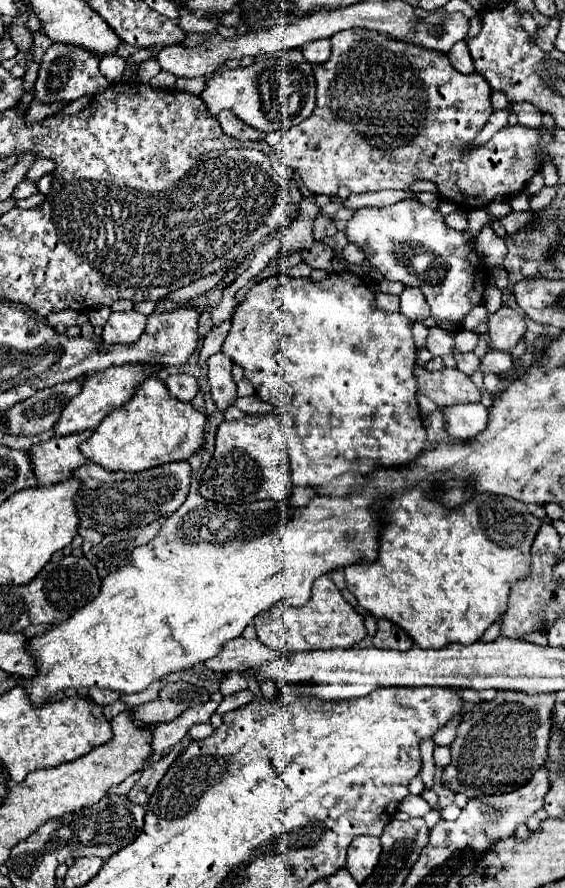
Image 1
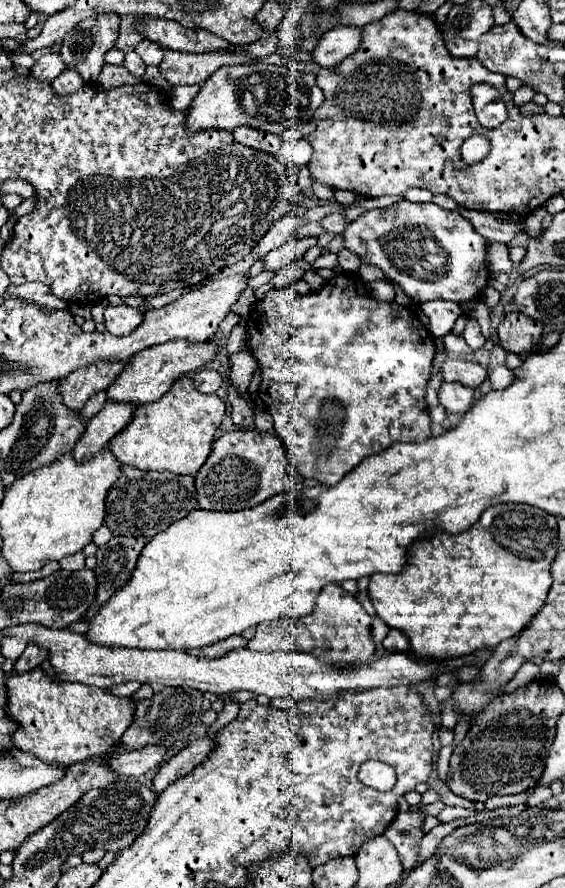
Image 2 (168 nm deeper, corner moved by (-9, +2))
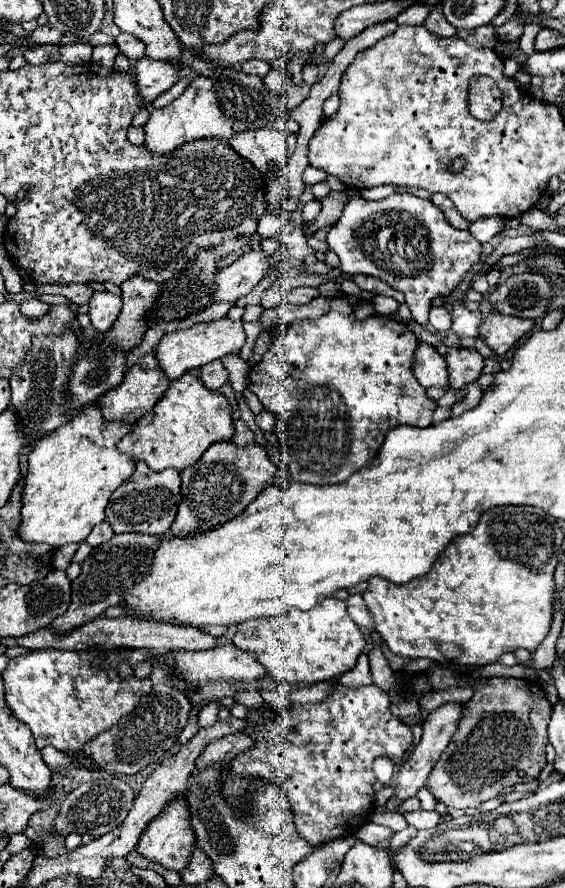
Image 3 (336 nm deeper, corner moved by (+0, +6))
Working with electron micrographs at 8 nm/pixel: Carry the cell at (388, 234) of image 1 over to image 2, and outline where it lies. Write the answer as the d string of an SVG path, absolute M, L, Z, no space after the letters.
M400 200L390 208L368 210L360 214L354 222L350 222L344 232L344 246L356 252L362 262L378 266L390 280L400 284L412 300L450 300L456 304L464 304L482 296L490 282L490 272L486 264L488 240L474 230L470 220L466 220L458 212L442 210L434 202L416 204Z

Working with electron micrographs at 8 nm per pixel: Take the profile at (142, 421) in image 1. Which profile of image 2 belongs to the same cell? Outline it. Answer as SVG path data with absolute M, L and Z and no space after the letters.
M182 376L160 400L138 406L126 430L108 442L108 450L124 466L194 476L210 454L210 444L224 418L224 410L226 404L216 394L200 394L192 378Z

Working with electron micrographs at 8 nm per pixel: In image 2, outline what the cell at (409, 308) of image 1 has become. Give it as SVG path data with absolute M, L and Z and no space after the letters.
M430 300L430 302L424 302L424 304L416 304L416 308L430 318L428 330L436 338L446 336L452 330L458 316L462 314L462 308L458 308L452 302L444 302L444 300Z

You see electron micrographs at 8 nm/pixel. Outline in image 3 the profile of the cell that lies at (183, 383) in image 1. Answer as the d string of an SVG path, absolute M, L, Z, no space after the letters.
M215 360L215 362L205 364L205 366L201 368L201 380L203 380L203 384L205 384L207 388L219 390L223 384L227 384L229 372L227 372L227 368L223 366L221 360Z

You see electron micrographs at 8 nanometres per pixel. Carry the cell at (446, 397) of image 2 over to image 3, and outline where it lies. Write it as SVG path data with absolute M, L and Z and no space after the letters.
M419 342L419 348L415 348L413 372L423 388L431 386L447 388L447 364L443 356L439 356L439 352L435 352L435 348L429 344Z

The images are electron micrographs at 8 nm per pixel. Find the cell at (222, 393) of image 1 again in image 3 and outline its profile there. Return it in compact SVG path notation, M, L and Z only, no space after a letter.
M235 420L235 436L233 436L233 442L237 446L247 446L247 444L253 444L255 442L255 434L249 430L249 426L245 426L243 420Z

